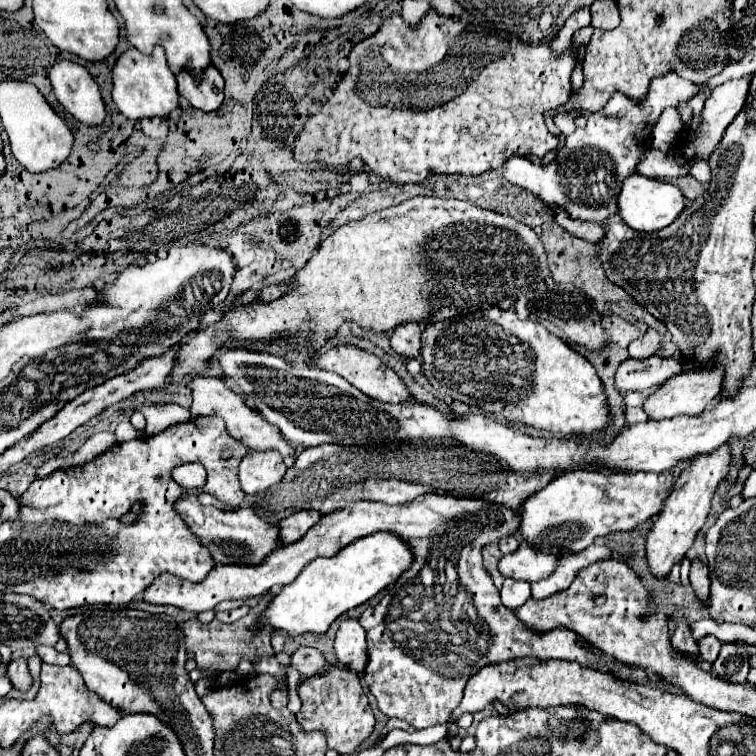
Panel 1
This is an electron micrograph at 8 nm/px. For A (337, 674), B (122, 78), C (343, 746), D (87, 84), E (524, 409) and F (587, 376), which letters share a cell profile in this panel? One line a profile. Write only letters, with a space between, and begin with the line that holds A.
A C
B
D
E F

